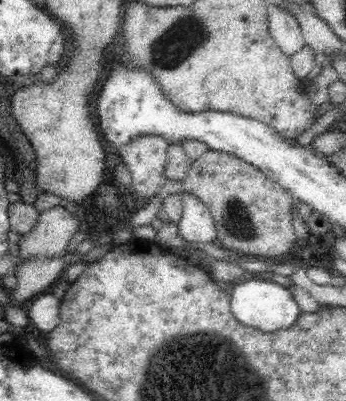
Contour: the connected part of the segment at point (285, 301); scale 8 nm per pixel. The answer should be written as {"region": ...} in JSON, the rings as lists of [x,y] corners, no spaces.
{"region":[[[268,276],[245,277],[241,282],[236,282],[231,290],[230,309],[233,317],[239,323],[259,329],[263,332],[285,330],[296,321],[299,316],[299,307],[293,299],[291,292],[283,285],[273,283]]]}

